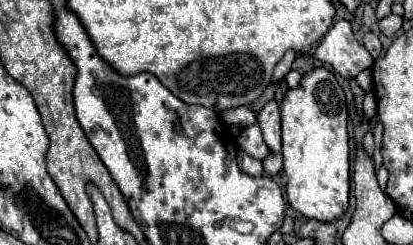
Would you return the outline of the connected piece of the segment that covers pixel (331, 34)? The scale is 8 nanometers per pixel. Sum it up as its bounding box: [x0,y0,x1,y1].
[315,20,373,78]

